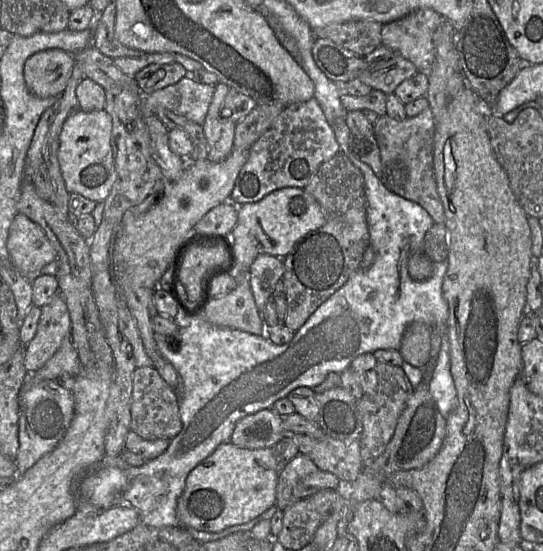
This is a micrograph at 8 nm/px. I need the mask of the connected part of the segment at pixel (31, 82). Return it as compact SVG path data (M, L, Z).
M61 49L36 52L24 63L25 84L39 98L59 97L66 87L74 64L74 56Z

